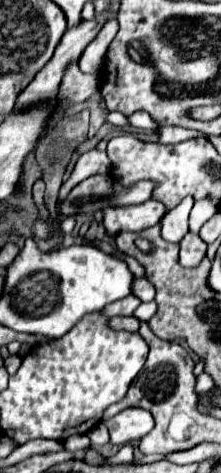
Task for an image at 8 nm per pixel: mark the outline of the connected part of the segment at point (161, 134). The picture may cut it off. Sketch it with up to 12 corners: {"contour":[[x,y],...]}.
{"contour":[[163,126],[157,130],[158,141],[177,144],[204,137],[197,130],[180,126]]}

